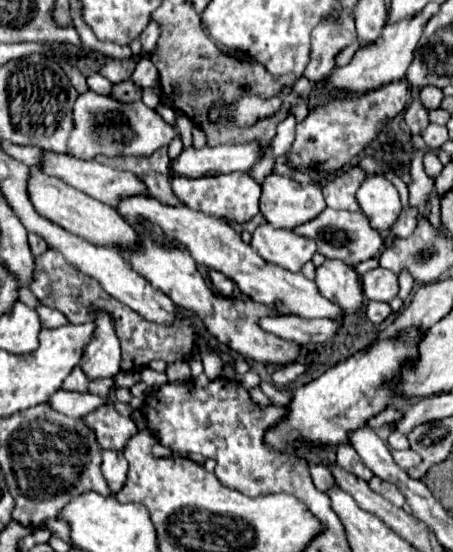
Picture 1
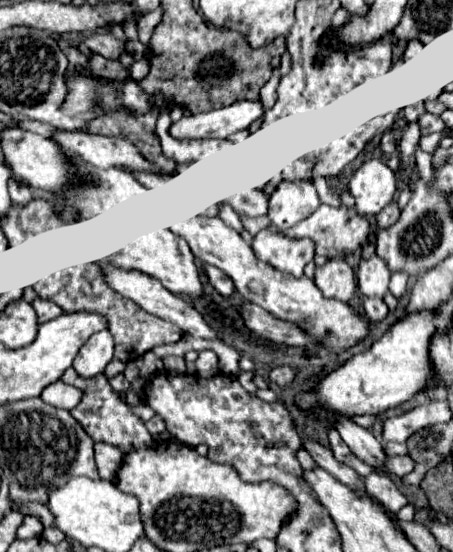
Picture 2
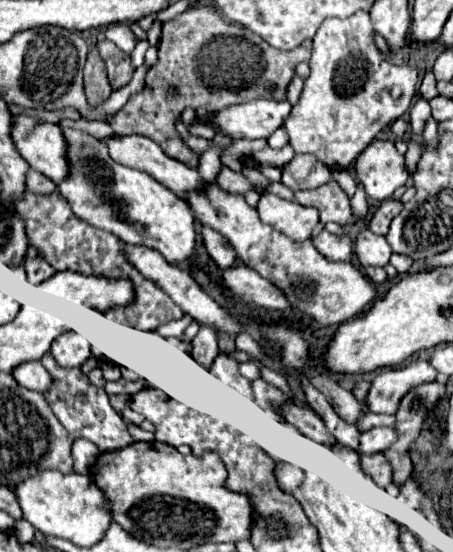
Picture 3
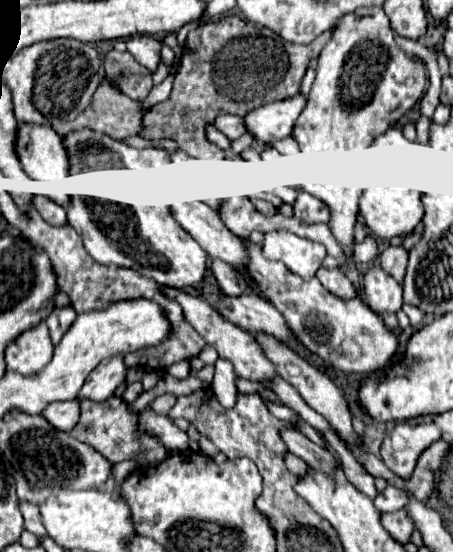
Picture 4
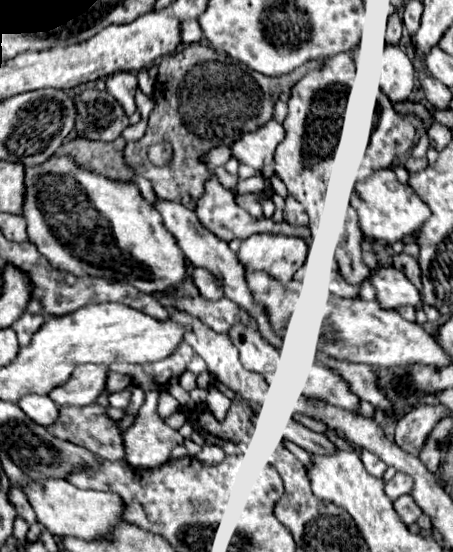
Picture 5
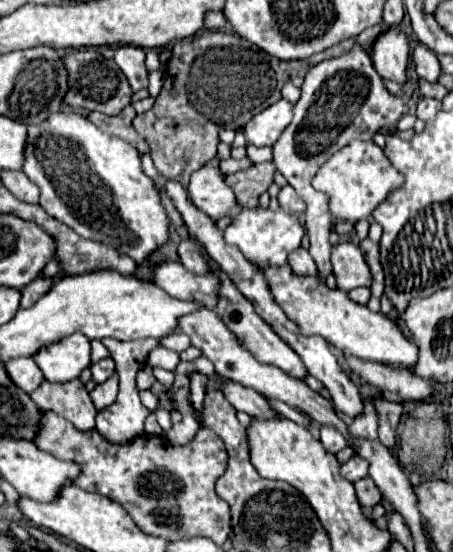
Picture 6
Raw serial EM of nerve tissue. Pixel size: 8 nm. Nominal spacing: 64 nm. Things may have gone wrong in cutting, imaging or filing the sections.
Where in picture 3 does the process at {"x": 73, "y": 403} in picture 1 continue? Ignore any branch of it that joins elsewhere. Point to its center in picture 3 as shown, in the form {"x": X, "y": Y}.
{"x": 35, "y": 377}

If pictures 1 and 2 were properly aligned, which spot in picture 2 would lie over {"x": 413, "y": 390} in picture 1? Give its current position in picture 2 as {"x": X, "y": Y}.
{"x": 413, "y": 394}

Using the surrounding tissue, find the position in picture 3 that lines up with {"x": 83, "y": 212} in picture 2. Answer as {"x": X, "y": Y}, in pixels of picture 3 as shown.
{"x": 100, "y": 209}

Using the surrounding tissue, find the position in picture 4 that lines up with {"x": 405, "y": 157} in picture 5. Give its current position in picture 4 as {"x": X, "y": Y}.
{"x": 413, "y": 108}

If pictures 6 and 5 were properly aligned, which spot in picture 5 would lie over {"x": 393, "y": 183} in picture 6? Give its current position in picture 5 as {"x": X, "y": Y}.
{"x": 418, "y": 208}

